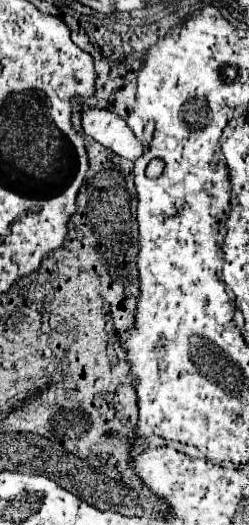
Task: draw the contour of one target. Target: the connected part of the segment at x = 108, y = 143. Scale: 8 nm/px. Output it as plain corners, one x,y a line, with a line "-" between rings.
81,104
81,126
87,136
113,150
121,158
135,162
145,152
145,146
137,140
127,122
107,108

